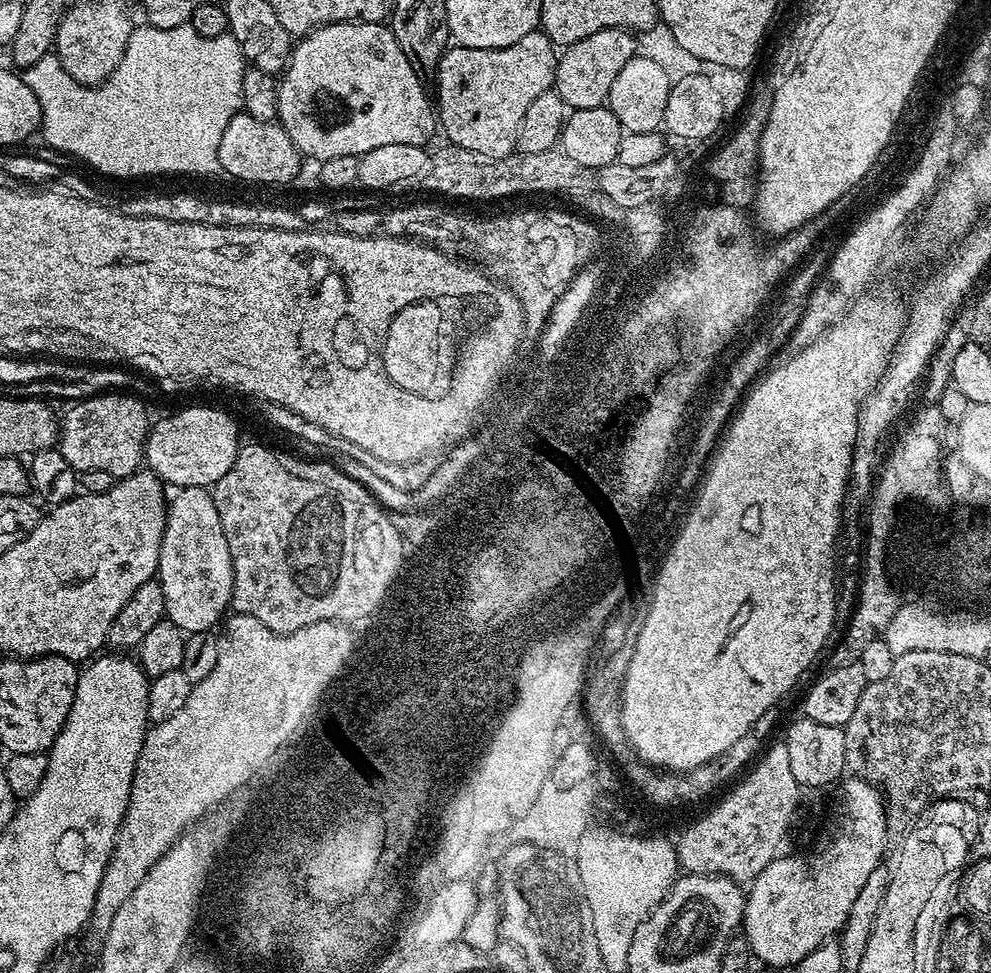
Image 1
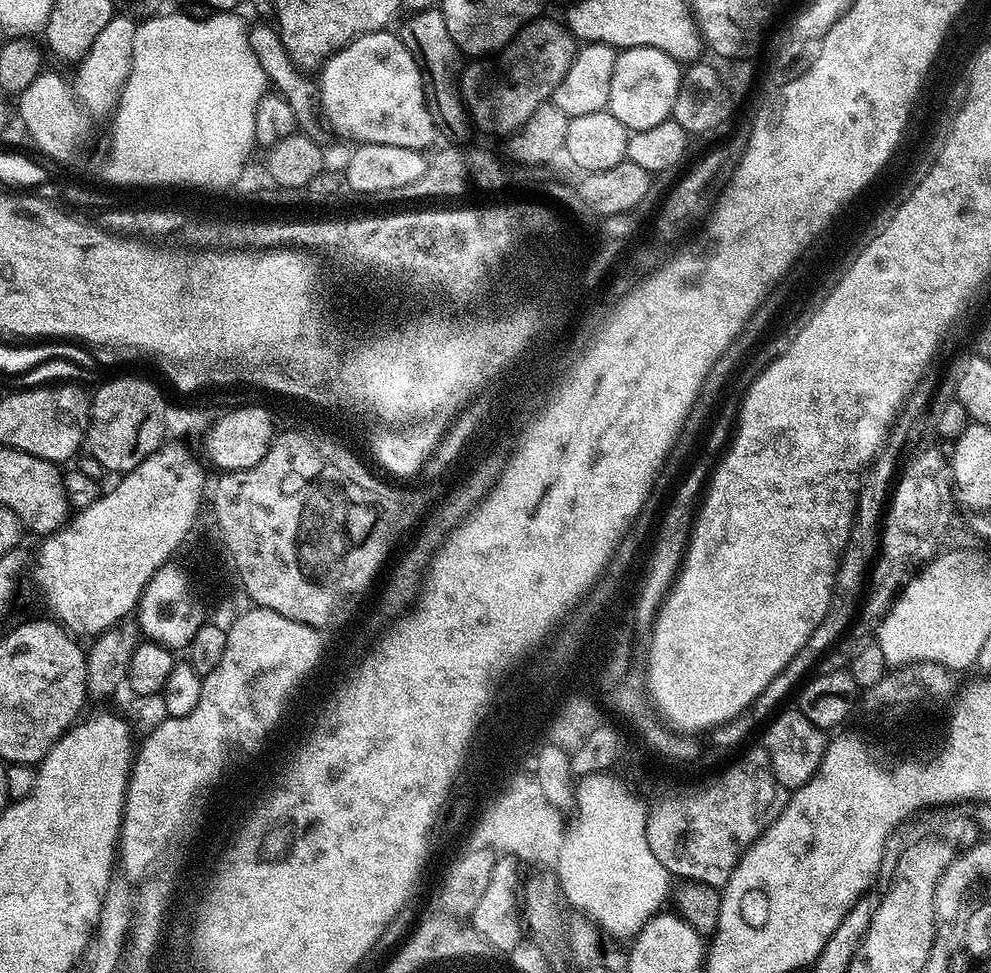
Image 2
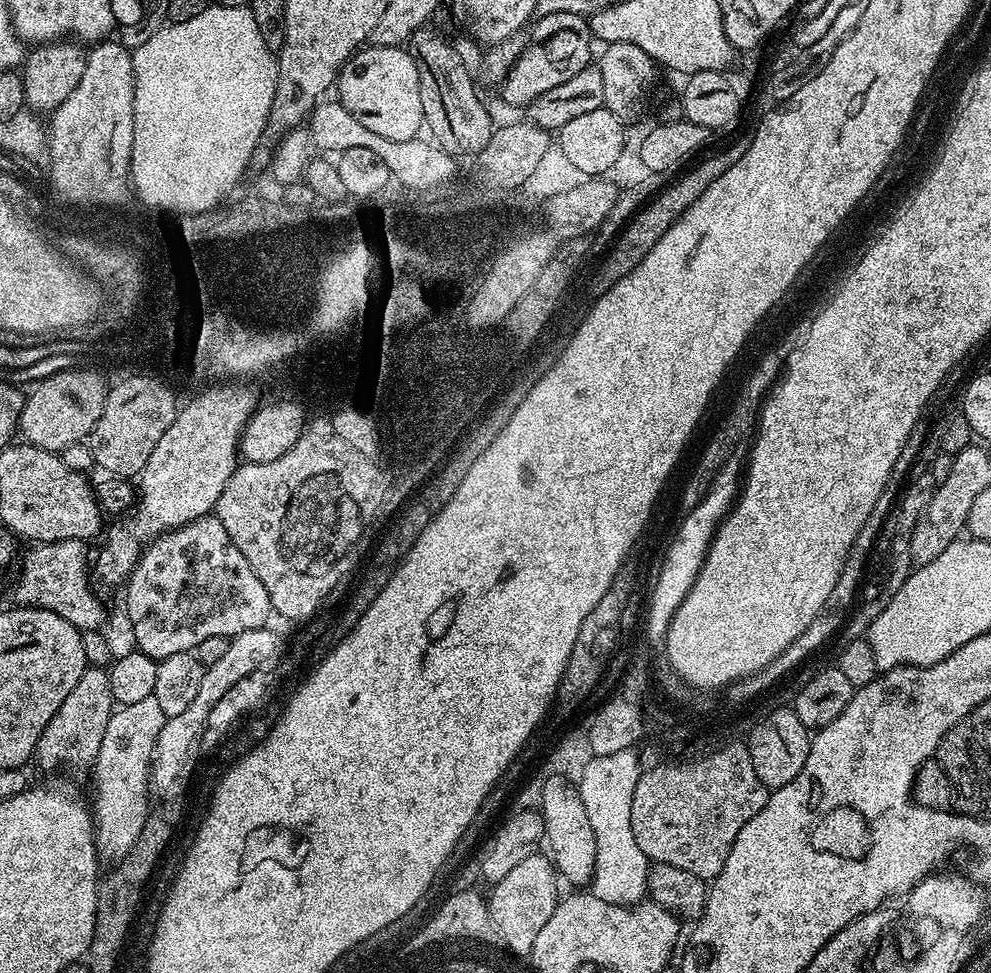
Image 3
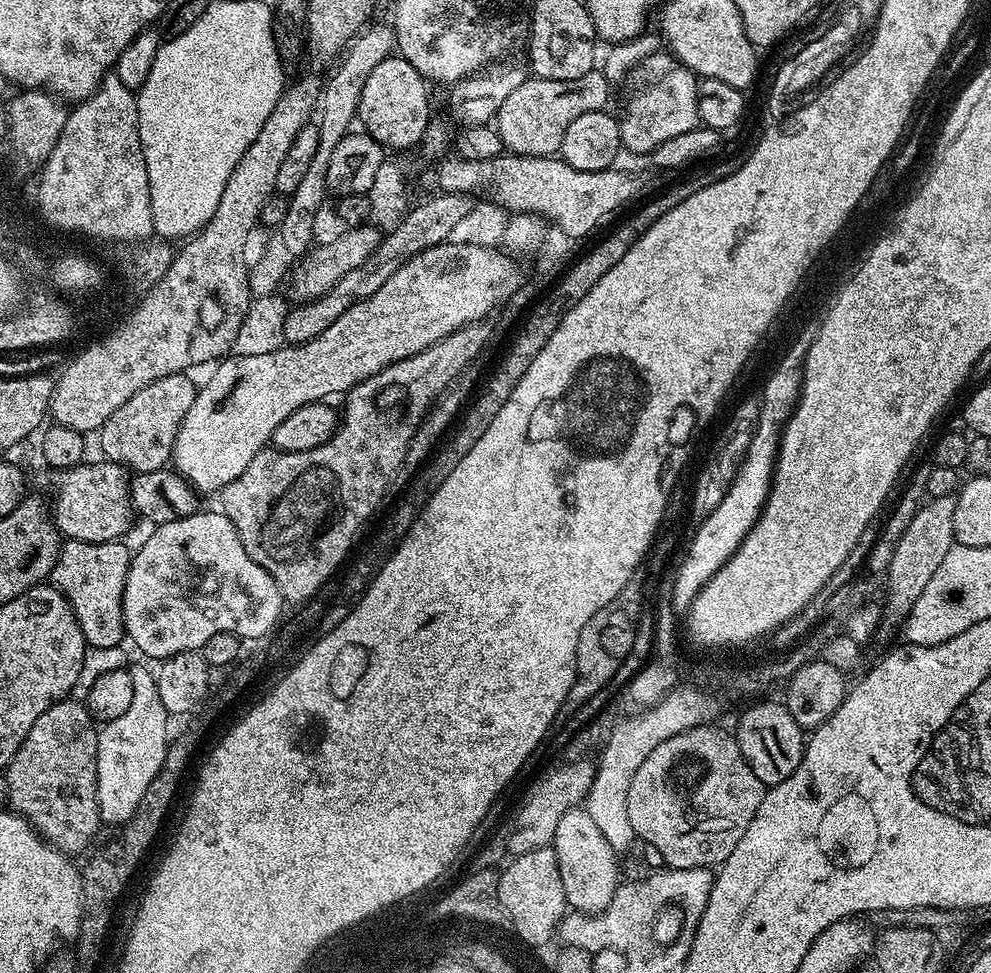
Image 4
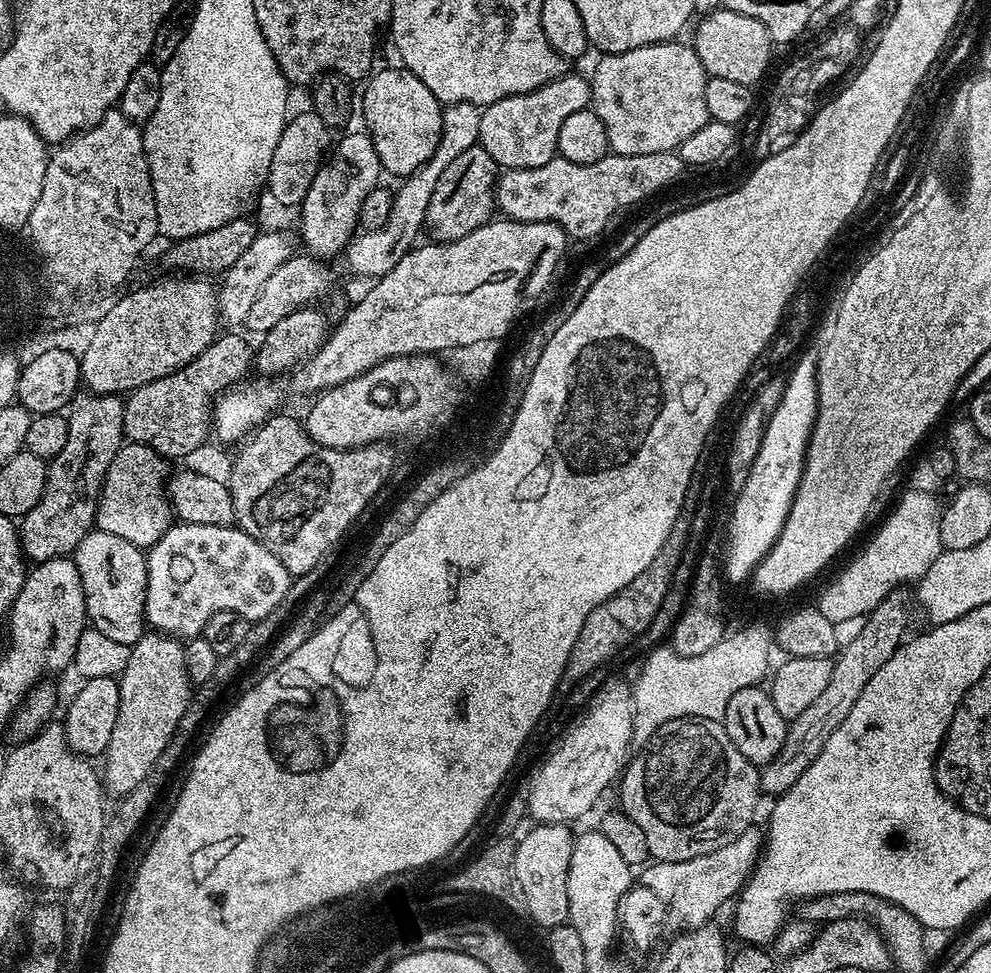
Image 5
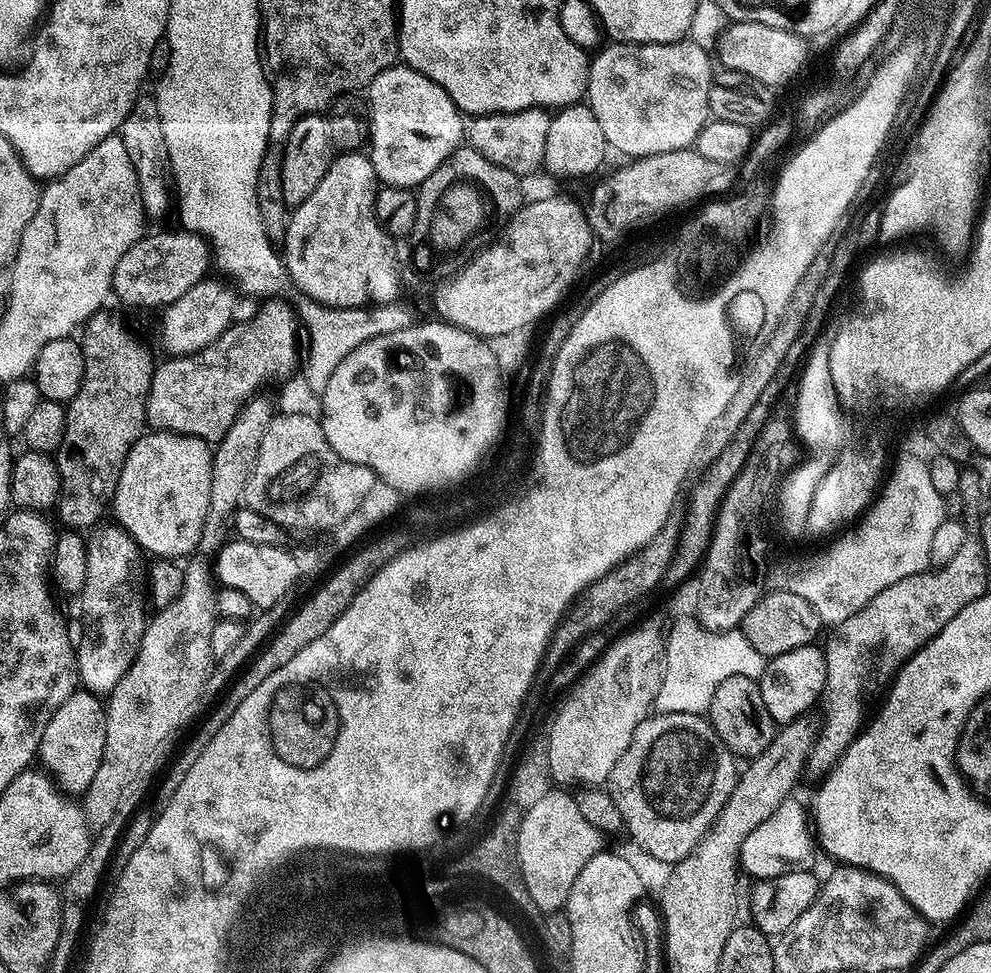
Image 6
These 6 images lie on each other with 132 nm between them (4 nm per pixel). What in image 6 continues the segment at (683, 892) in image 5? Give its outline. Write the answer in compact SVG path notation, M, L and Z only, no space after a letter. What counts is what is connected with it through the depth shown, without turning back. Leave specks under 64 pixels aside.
M789 798L750 834L740 847L739 867L744 868L756 880L769 880L787 872L807 872L813 867L812 855L818 852L814 843L814 832L810 827L810 816L796 798Z

